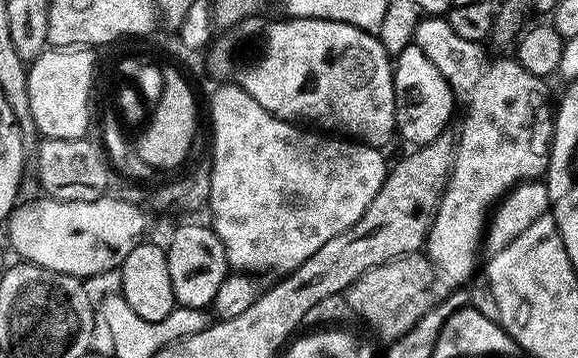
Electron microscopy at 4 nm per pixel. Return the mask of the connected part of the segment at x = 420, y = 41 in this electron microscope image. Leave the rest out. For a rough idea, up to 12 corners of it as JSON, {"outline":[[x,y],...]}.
{"outline":[[446,17],[414,45],[464,110],[425,253],[452,284],[493,207],[542,179],[548,83]]}

